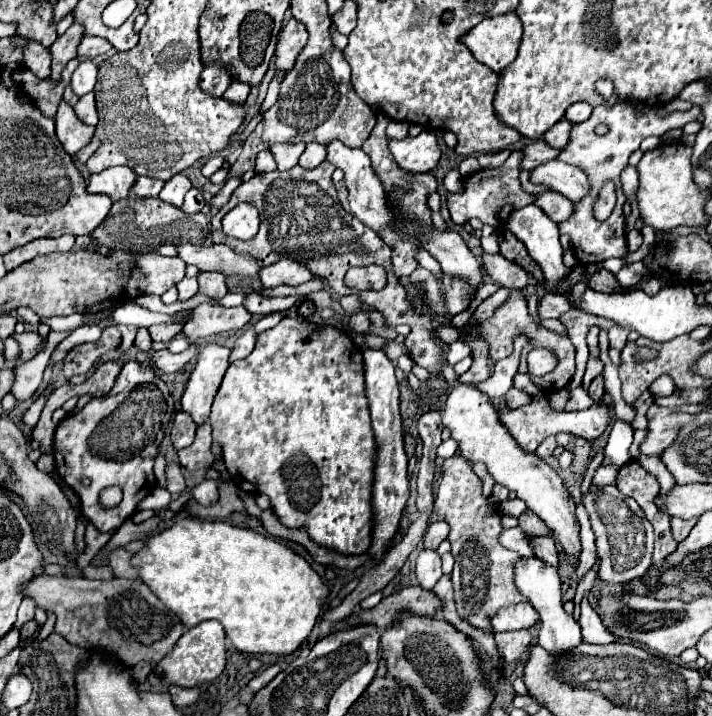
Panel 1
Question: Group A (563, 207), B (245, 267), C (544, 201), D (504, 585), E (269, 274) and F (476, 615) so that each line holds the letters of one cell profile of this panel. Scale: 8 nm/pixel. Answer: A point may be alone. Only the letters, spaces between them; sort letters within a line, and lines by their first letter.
A C
B
D F
E

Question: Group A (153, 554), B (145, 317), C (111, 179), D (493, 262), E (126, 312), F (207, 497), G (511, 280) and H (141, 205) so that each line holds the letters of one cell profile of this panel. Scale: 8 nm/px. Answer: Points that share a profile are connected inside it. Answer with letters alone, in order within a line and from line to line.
A
B E
C
D G
F
H

